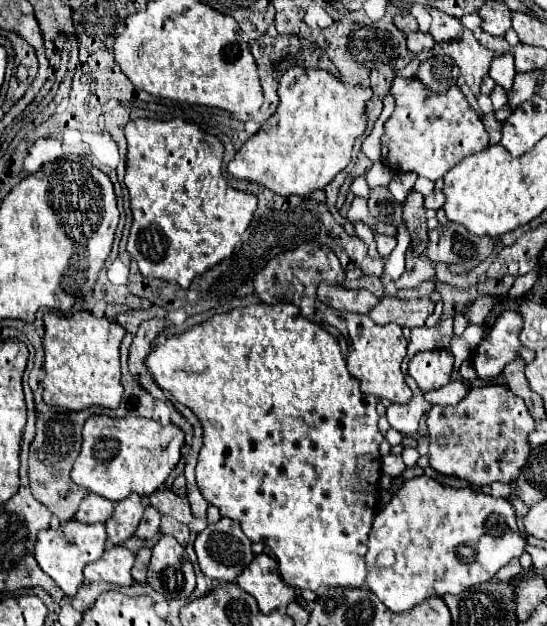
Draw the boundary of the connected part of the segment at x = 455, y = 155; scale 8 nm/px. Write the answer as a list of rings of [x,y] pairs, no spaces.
[[[395,78],[391,92],[395,96],[395,110],[385,124],[381,148],[385,156],[383,160],[395,172],[417,172],[419,176],[437,180],[465,156],[487,148],[489,136],[485,126],[459,86],[437,94],[427,86],[421,86],[415,78]]]

